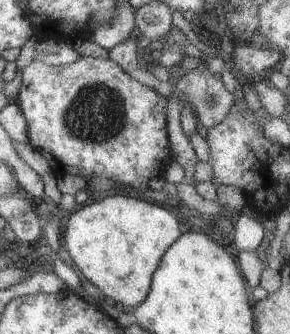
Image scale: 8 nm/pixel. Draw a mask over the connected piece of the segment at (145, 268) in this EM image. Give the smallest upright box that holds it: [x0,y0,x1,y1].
[63,195,181,310]

